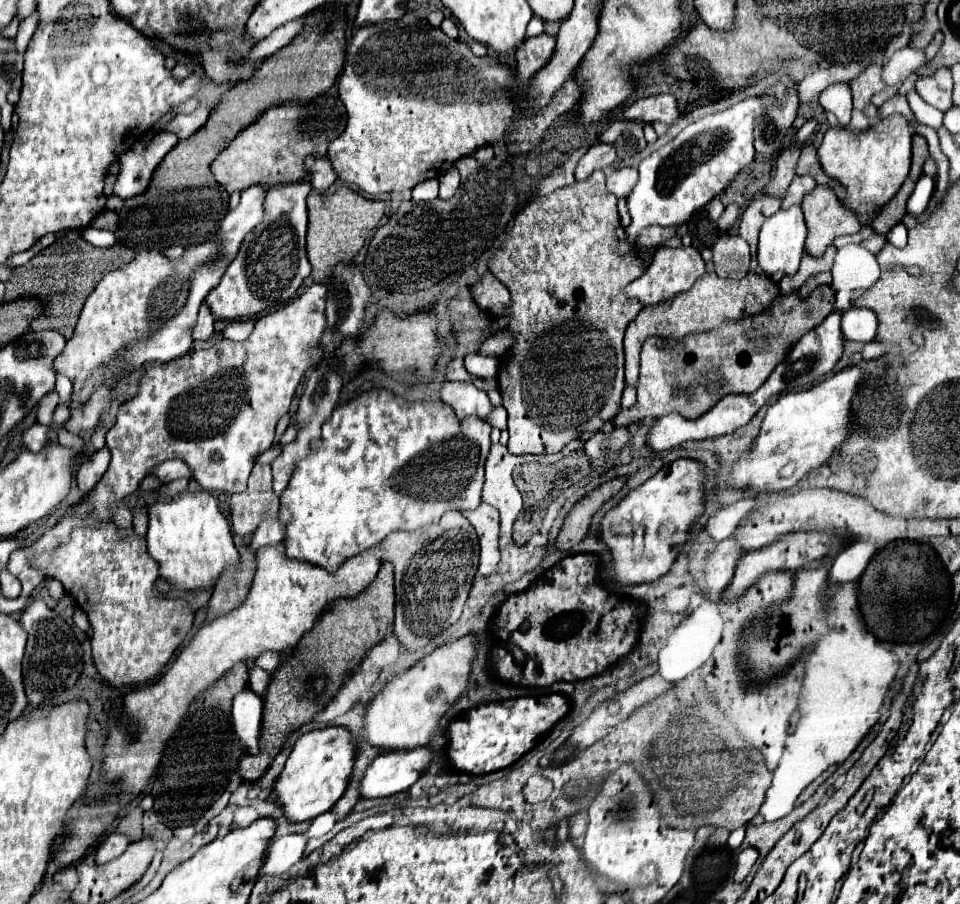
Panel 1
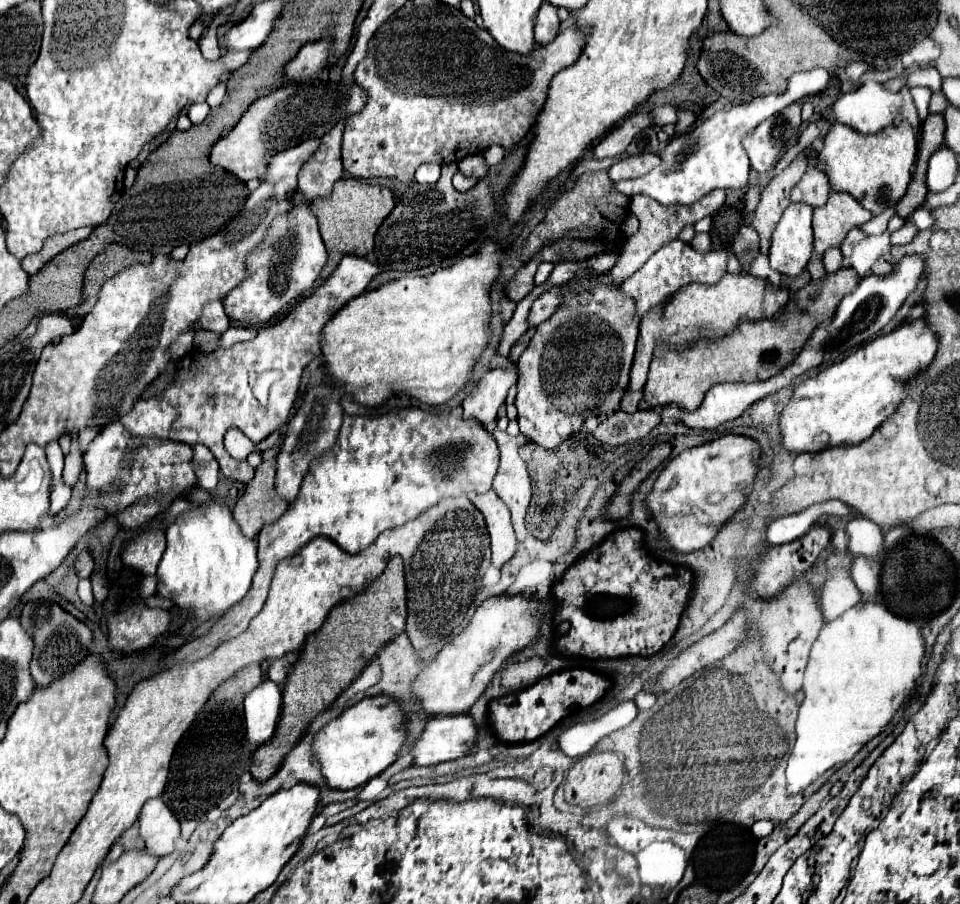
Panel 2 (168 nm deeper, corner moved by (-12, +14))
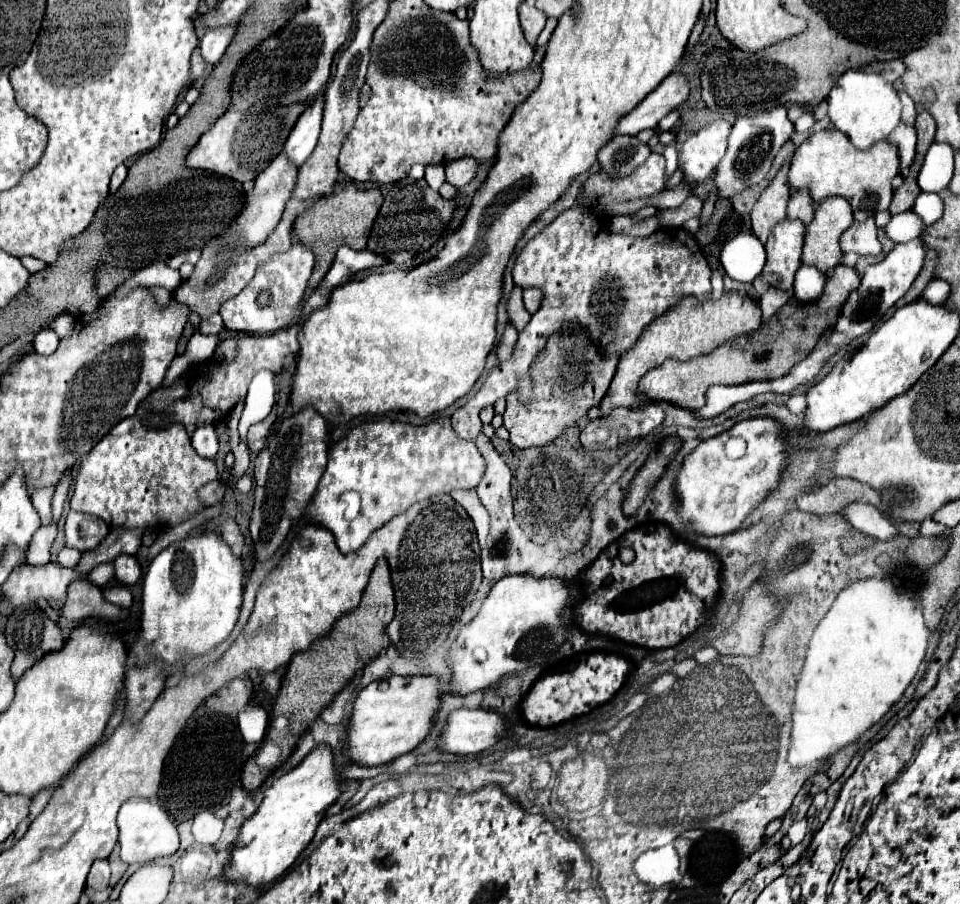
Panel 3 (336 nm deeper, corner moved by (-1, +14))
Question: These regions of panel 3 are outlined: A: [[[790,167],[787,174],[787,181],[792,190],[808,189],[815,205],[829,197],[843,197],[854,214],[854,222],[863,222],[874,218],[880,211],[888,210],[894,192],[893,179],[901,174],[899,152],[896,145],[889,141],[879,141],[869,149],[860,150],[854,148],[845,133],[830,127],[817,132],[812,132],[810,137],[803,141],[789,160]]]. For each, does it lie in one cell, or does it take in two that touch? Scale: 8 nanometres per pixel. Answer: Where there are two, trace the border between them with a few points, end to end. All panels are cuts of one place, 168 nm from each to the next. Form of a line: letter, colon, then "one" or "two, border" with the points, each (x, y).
A: one

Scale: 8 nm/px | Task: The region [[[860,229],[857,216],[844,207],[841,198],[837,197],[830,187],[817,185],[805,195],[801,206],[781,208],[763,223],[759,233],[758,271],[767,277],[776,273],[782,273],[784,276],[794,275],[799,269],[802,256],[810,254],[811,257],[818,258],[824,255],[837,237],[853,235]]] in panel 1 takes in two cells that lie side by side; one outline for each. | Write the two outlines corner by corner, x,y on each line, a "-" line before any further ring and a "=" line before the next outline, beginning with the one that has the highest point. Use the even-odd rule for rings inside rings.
817,185
815,189
809,191
802,203
801,209
805,225
807,227
807,237
804,239
805,254
810,254
811,257
818,258
824,255
826,249
833,244
837,237
853,235
858,233
861,225
854,212
849,211
841,203
841,198
834,194
834,191
828,186
=
791,205
789,209
781,208
766,219
759,233
757,253
758,271
761,274
772,277
776,273
782,273
784,276
797,273
802,256
805,255
804,239
807,237
807,227
804,223
803,212
799,205

